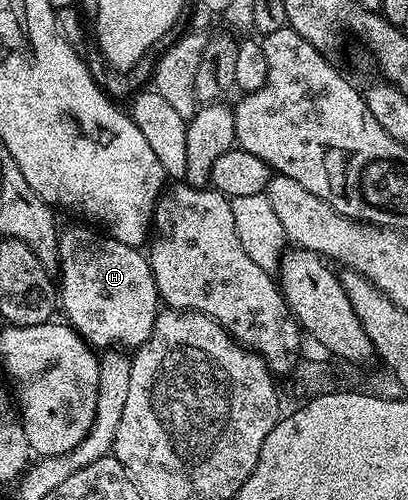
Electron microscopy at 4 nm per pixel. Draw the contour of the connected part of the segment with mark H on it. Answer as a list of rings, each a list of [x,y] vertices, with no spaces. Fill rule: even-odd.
[[[64,227],[59,234],[57,300],[61,305],[61,312],[67,315],[64,316],[66,323],[96,350],[139,348],[151,337],[155,320],[161,311],[159,291],[151,273],[151,264],[139,248],[125,246],[125,242],[117,242],[94,227],[83,227],[87,228]]]

